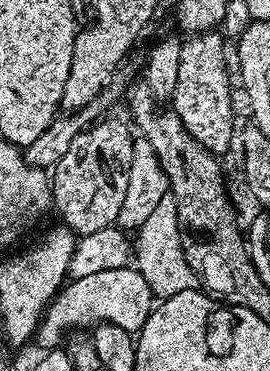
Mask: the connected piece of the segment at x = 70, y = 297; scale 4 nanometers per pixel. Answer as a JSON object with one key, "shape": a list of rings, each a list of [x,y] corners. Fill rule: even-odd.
{"shape":[[[134,266],[106,269],[93,275],[71,279],[49,302],[44,317],[36,327],[34,342],[40,346],[39,349],[45,351],[57,349],[63,343],[64,331],[73,327],[88,328],[97,322],[114,323],[133,334],[139,333],[153,312],[155,300],[155,294],[146,283],[146,278]]]}

